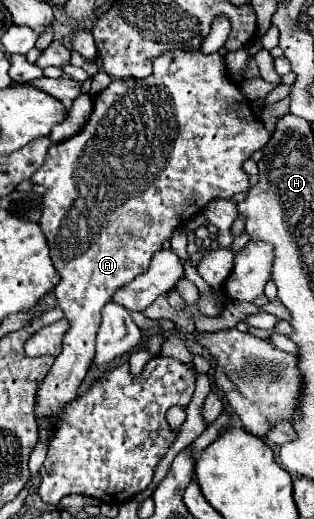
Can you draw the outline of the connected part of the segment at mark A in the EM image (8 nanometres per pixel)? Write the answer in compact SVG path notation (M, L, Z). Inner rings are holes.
M173 51L173 53L163 53L161 57L157 57L157 61L153 63L153 73L149 75L149 77L145 77L145 79L113 79L111 81L111 85L105 89L105 91L101 91L97 97L95 97L95 101L93 101L93 113L91 113L91 117L87 119L87 123L85 123L85 127L77 133L77 135L73 135L73 137L69 137L69 139L65 139L65 141L61 141L61 143L57 143L57 145L51 145L51 149L49 149L49 153L47 153L47 157L45 157L45 163L41 165L41 169L37 169L35 173L33 173L33 177L31 177L31 181L35 183L35 185L43 185L43 187L47 187L47 193L43 195L43 215L41 215L41 221L39 221L39 225L41 225L41 229L43 229L43 233L45 233L45 237L47 237L47 243L49 243L49 249L51 249L51 261L53 261L53 265L55 265L55 269L59 271L59 275L61 275L61 281L55 285L55 289L53 289L53 293L55 293L55 297L57 297L57 305L61 307L61 311L65 313L65 319L69 321L69 331L65 333L65 337L63 337L63 351L61 351L61 355L57 355L57 359L55 359L55 363L53 363L53 367L49 369L49 373L47 373L47 377L41 381L41 385L39 385L39 389L37 389L37 395L35 395L35 419L37 421L41 421L41 419L47 419L47 421L51 421L51 425L55 427L55 421L61 417L61 413L63 413L63 409L65 409L65 405L67 403L71 403L75 397L77 397L77 391L79 391L79 385L83 383L83 379L85 379L85 375L87 375L87 369L89 369L89 361L93 359L93 349L95 349L95 333L97 333L97 329L99 329L99 323L101 323L101 309L105 307L105 303L109 303L109 299L111 299L111 295L119 289L119 287L123 287L123 285L127 285L129 281L133 281L137 275L141 275L141 273L145 273L147 269L149 269L149 263L151 263L151 257L157 253L157 251L161 251L163 249L163 243L165 241L169 241L171 239L171 235L173 235L173 231L179 227L179 225L183 225L185 221L189 221L193 215L197 215L209 201L213 201L213 199L229 199L229 197L233 197L235 193L241 193L241 191L247 191L249 189L249 177L247 177L247 173L243 171L243 163L255 153L255 151L259 151L259 149L263 149L265 145L267 145L267 141L269 141L269 133L267 133L267 129L263 127L263 123L255 117L255 113L253 113L253 109L251 109L251 103L241 95L241 91L239 91L239 85L233 81L233 77L227 73L227 67L225 67L225 61L223 61L223 57L219 55L219 53L211 53L211 55L203 55L201 51L193 51L193 53L189 53L189 51Z

